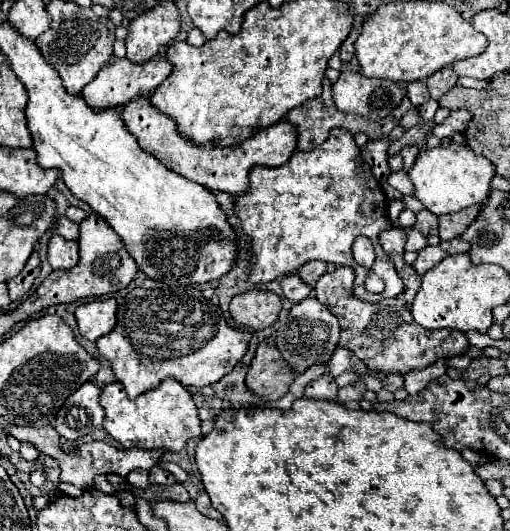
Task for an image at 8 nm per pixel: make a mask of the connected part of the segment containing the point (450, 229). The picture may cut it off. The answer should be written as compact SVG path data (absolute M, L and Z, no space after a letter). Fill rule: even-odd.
M472 205L464 211L458 211L458 213L450 213L450 215L440 215L440 239L442 241L448 241L448 239L454 239L458 235L462 235L468 225L472 223L472 219L476 219L476 213L482 211L484 205Z

